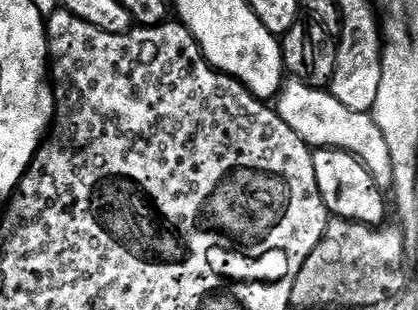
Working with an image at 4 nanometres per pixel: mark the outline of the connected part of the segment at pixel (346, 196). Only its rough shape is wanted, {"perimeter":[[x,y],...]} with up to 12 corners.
{"perimeter":[[312,151],[328,213],[382,225],[384,189],[353,154]]}

